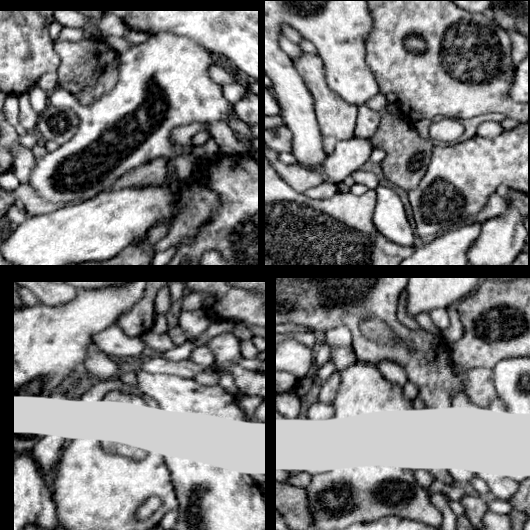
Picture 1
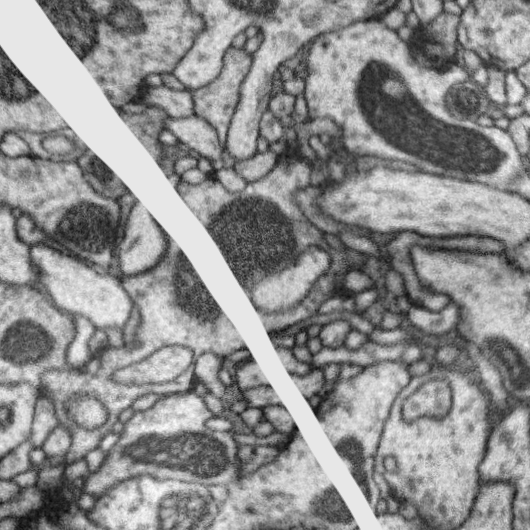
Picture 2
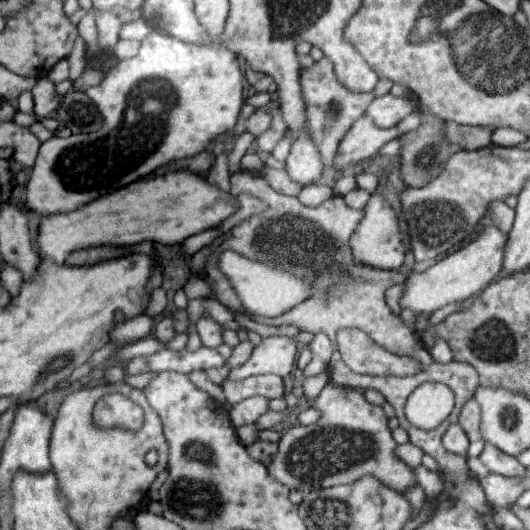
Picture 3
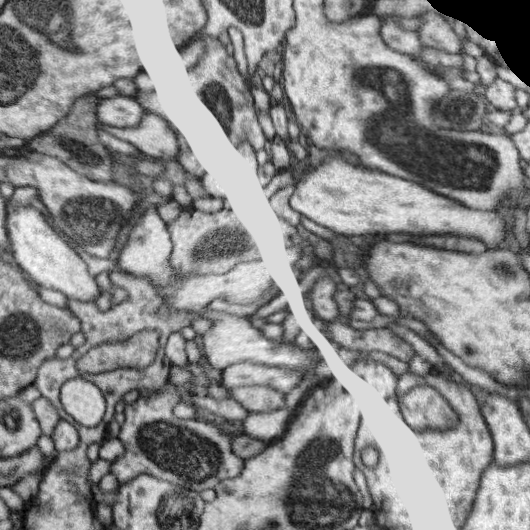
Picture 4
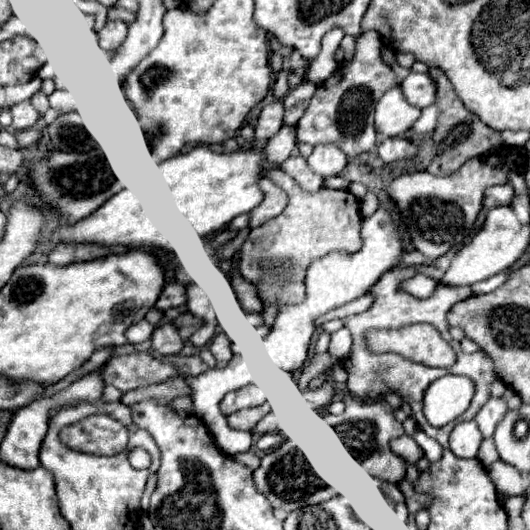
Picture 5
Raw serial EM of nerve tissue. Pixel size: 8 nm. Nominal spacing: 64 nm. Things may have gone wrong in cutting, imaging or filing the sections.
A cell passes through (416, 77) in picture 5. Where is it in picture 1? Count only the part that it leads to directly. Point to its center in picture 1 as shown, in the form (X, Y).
(367, 123)

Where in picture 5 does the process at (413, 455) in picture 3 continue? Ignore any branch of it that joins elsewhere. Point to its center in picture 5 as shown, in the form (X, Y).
(407, 448)

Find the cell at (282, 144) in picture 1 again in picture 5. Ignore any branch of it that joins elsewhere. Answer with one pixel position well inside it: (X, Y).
(297, 99)

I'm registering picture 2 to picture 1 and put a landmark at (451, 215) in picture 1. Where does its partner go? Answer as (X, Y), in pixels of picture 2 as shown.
(70, 241)

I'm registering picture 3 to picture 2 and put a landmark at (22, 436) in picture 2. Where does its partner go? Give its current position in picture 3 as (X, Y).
(487, 429)

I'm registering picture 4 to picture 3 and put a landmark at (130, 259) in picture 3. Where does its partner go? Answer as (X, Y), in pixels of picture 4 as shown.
(408, 251)

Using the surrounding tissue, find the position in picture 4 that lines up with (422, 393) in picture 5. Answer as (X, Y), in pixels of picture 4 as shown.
(103, 398)

